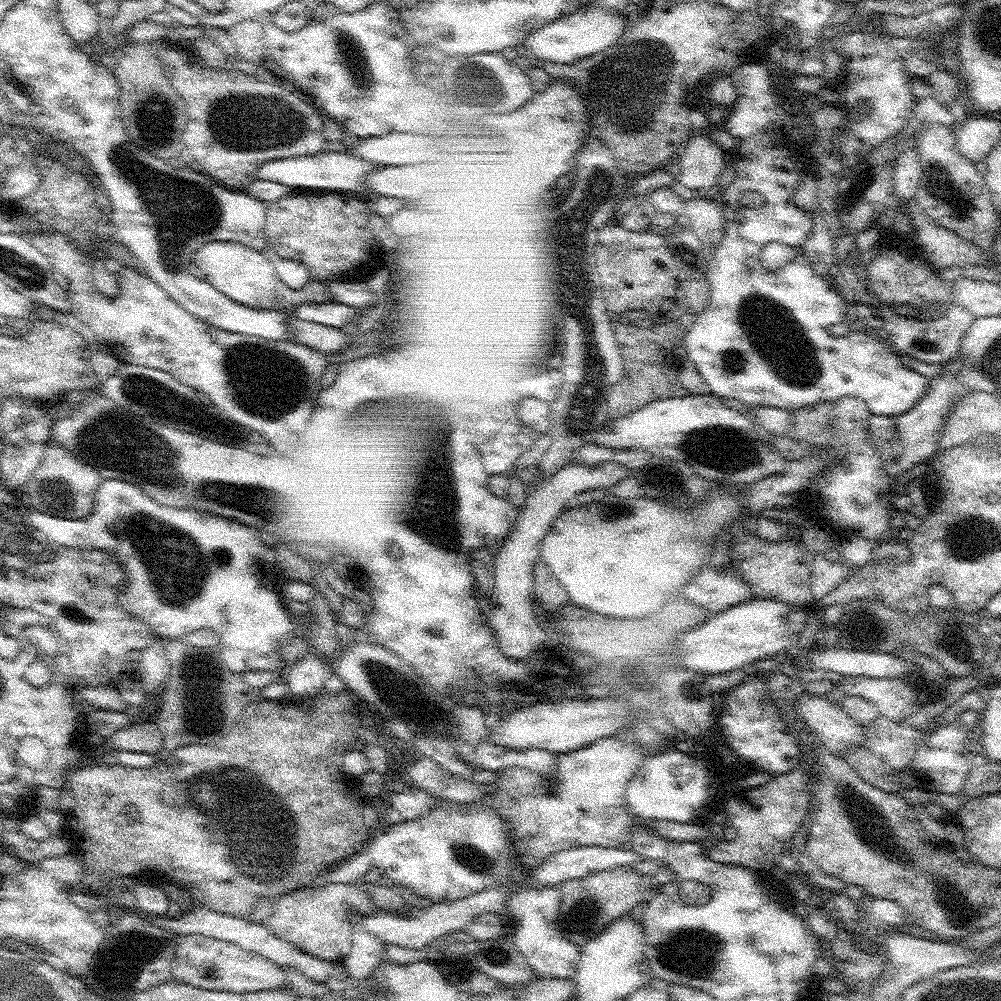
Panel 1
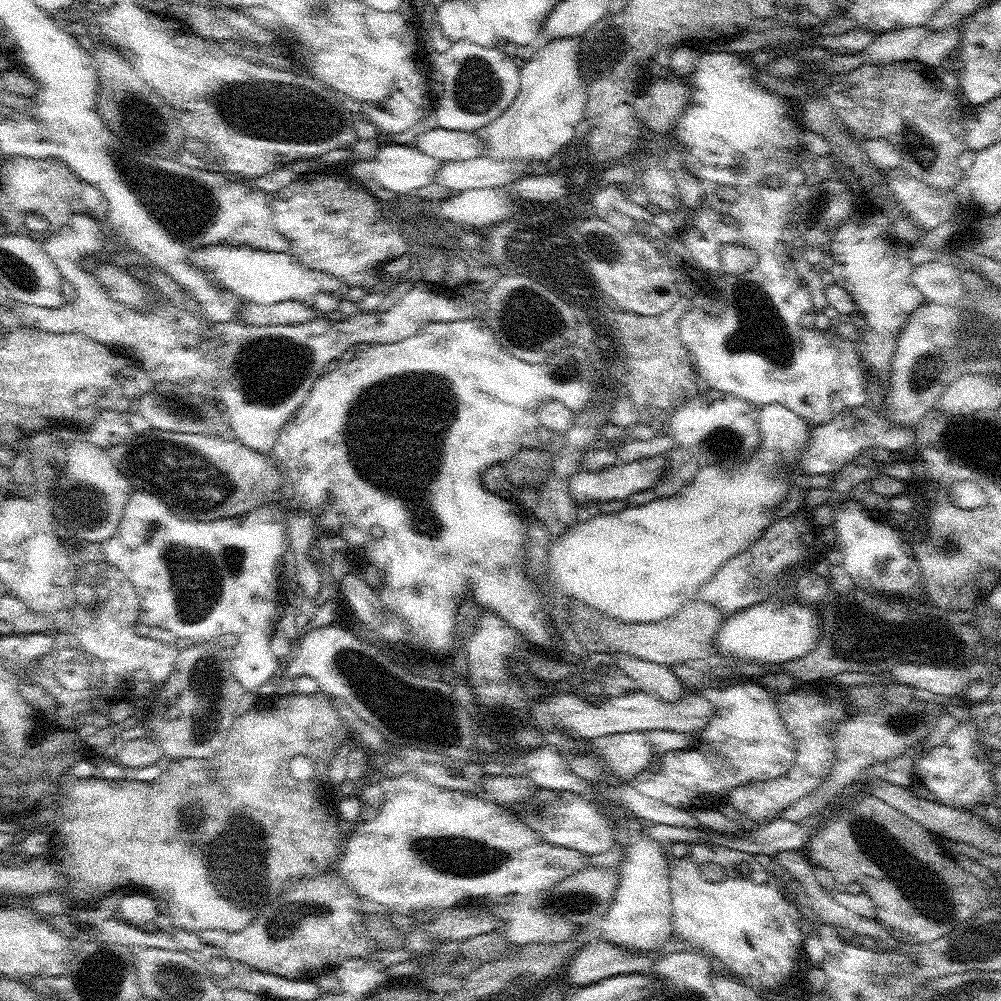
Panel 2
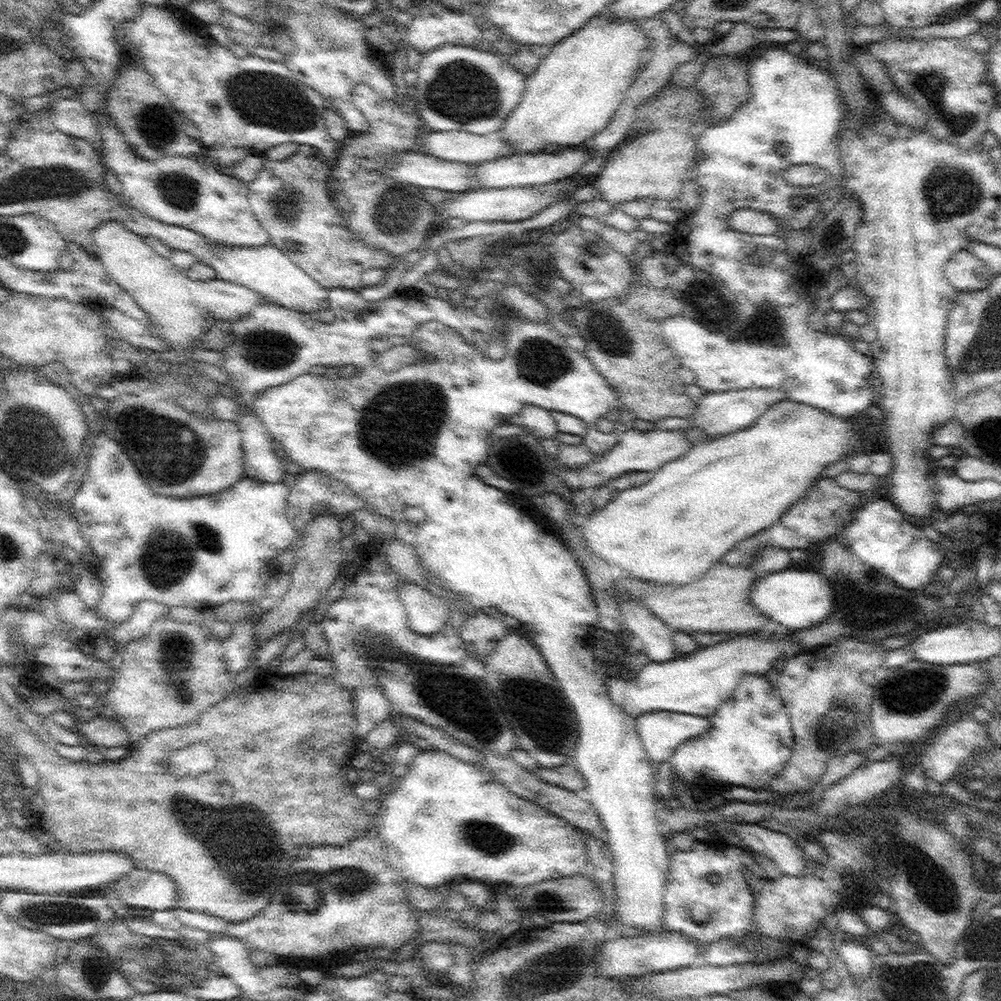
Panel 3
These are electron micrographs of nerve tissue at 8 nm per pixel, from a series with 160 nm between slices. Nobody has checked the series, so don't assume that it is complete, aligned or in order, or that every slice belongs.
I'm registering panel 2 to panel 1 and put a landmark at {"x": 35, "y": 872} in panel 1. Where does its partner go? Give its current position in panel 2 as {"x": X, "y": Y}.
{"x": 20, "y": 888}

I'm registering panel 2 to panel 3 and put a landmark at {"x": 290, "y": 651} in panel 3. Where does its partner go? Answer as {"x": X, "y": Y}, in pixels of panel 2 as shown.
{"x": 287, "y": 674}

